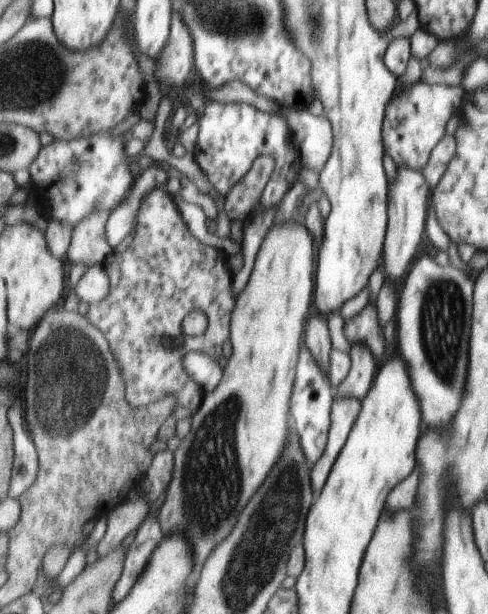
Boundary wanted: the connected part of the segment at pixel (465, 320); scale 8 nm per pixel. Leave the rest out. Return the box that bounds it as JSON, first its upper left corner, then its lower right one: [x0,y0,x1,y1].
[395,251,472,425]

